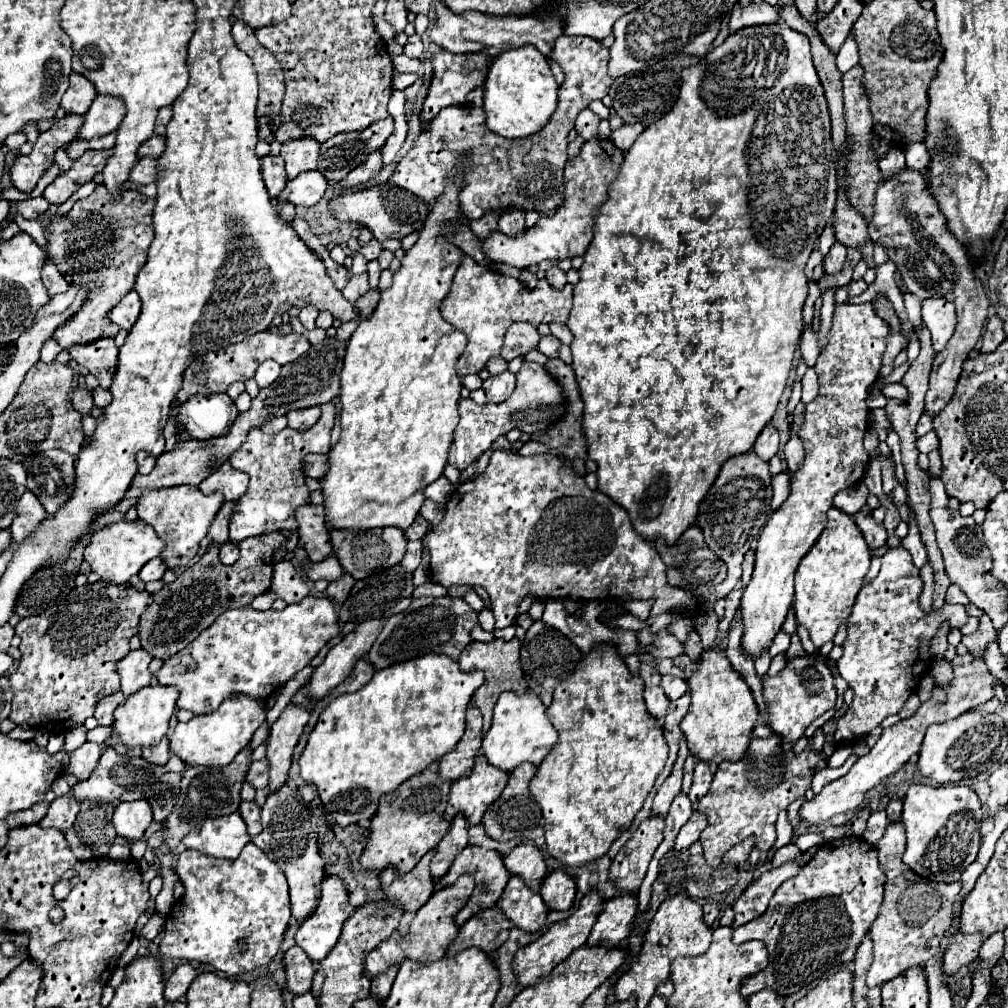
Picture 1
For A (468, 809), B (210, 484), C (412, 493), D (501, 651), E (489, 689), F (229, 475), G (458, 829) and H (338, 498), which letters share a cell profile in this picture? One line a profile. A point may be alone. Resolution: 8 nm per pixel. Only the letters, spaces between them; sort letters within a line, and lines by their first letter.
A
B F
C H
D E
G

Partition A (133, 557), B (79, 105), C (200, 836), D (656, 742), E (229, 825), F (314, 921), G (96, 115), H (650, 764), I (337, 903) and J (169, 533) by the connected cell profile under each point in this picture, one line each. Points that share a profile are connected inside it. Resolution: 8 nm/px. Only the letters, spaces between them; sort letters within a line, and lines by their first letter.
A
B
C E
D H
F I
G
J

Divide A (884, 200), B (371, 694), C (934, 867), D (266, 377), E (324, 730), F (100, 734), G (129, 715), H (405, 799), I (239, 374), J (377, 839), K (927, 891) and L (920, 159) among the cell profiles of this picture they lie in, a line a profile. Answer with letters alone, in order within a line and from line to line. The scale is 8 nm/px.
A
B E
C
D
F
G
H J
I
K
L

